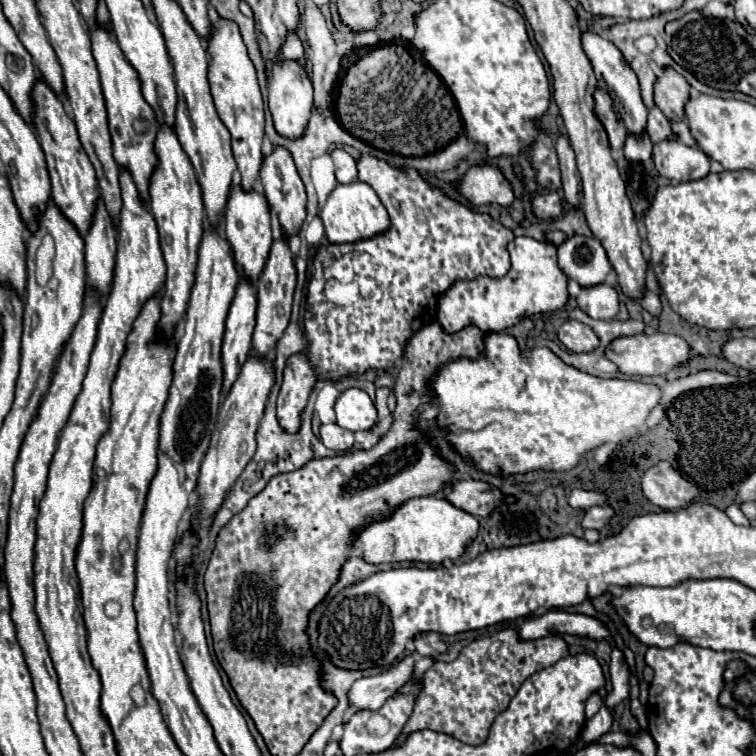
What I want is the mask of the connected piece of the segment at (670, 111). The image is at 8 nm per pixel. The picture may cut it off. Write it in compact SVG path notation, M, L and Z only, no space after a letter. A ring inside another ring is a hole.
M666 68L664 74L656 80L654 102L664 112L670 122L686 120L684 106L690 100L690 84L682 74L672 68Z

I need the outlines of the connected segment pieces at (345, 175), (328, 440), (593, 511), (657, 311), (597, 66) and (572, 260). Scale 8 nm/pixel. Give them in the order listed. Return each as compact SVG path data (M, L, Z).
M340 148L332 150L330 156L332 156L334 166L336 166L336 178L338 178L338 182L340 184L354 182L356 180L356 160L348 152L344 152Z
M320 424L320 440L326 448L332 448L336 452L346 452L354 444L352 432L340 428L338 424Z
M592 506L586 510L582 518L582 528L594 528L594 530L604 530L604 526L610 524L614 516L614 510L610 506Z
M646 290L646 294L640 298L640 306L642 306L644 310L648 310L652 316L660 316L660 314L662 314L660 298L658 298L654 292L650 292L650 290Z
M586 30L582 32L582 48L584 48L584 54L588 56L592 68L594 68L594 74L600 76L604 82L606 82L606 88L608 92L612 92L612 100L616 104L616 108L620 110L620 116L624 118L624 124L628 128L628 132L632 134L642 134L644 132L644 124L646 124L646 106L640 98L640 86L638 86L638 78L634 74L634 70L626 64L622 52L610 42L610 40L602 40L598 34Z
M572 236L558 246L558 266L582 288L602 284L612 270L600 240L586 236Z

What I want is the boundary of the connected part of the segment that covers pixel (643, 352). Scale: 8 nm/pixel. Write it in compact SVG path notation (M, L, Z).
M654 332L650 336L648 334L638 334L638 336L616 338L606 348L606 358L616 362L620 372L624 372L628 376L666 376L674 366L682 366L692 358L692 348L680 336Z

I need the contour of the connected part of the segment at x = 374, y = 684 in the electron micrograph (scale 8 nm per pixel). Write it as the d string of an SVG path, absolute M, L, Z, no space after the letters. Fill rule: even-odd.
M406 656L390 670L380 672L376 676L360 678L348 690L348 702L356 710L380 710L382 704L406 684L414 668L414 658Z

